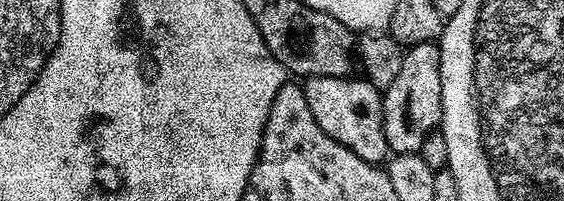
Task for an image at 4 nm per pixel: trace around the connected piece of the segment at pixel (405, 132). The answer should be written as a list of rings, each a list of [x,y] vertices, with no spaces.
[[[435,42],[416,43],[405,50],[400,72],[382,93],[382,122],[386,147],[391,154],[419,152],[428,134],[441,126],[440,51]]]

